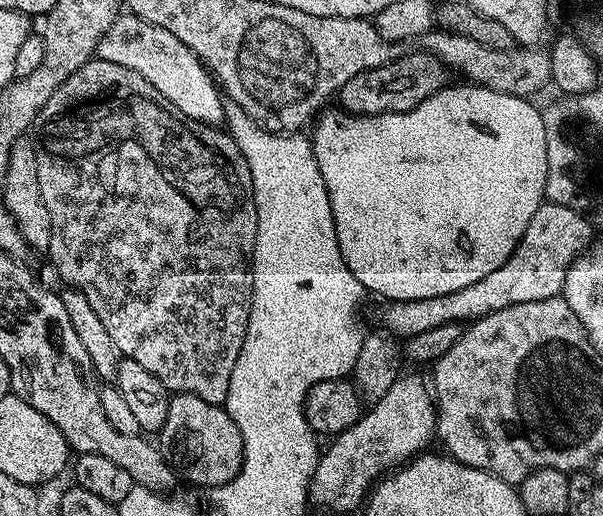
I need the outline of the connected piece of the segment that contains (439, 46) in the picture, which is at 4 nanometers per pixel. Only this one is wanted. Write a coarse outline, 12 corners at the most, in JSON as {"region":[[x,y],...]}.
{"region":[[432,29],[420,46],[470,84],[520,99],[550,86],[537,47],[487,49]]}

